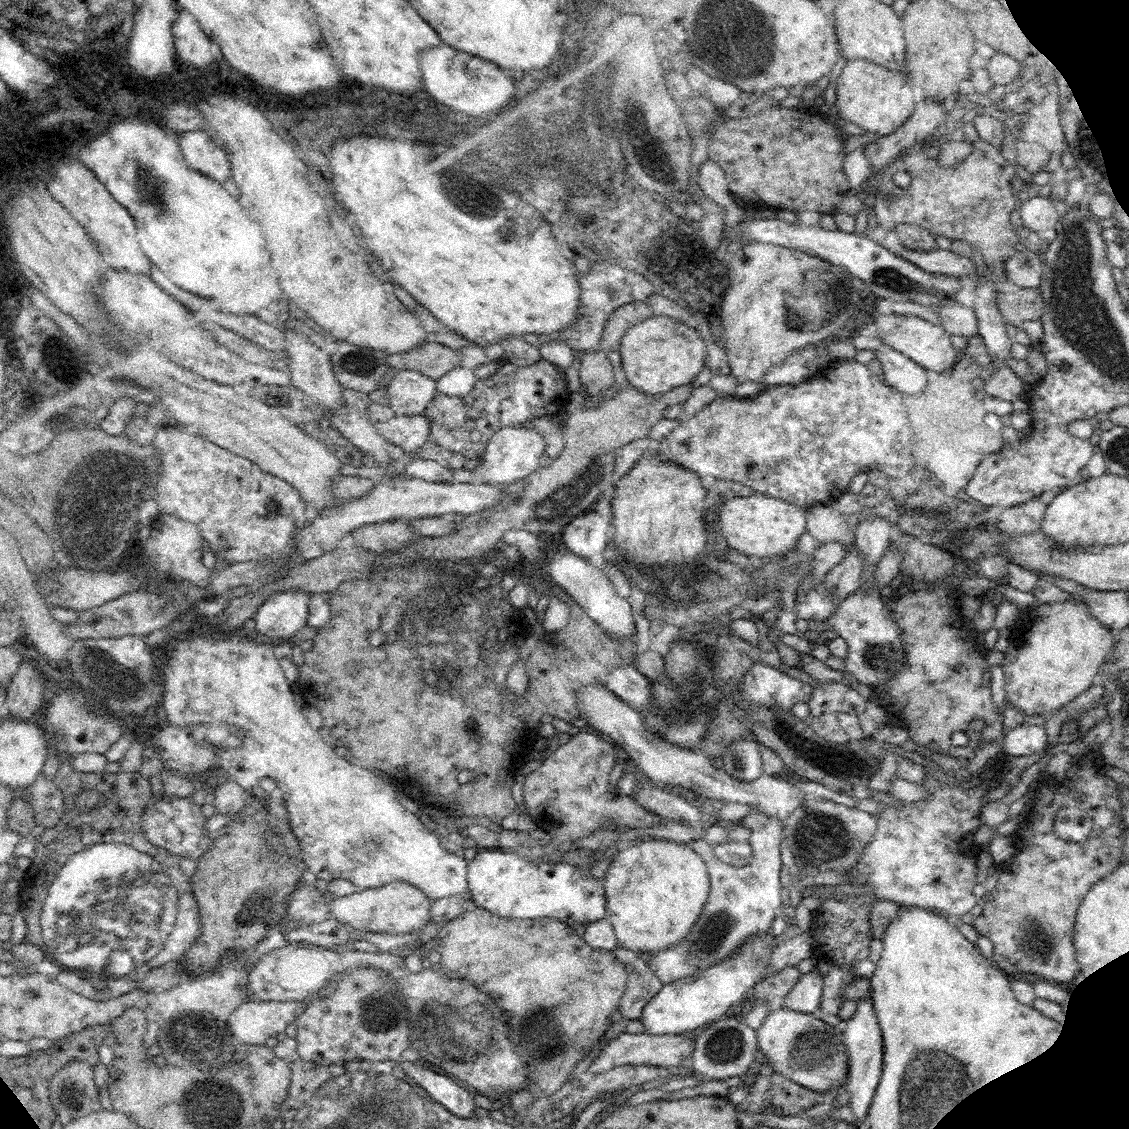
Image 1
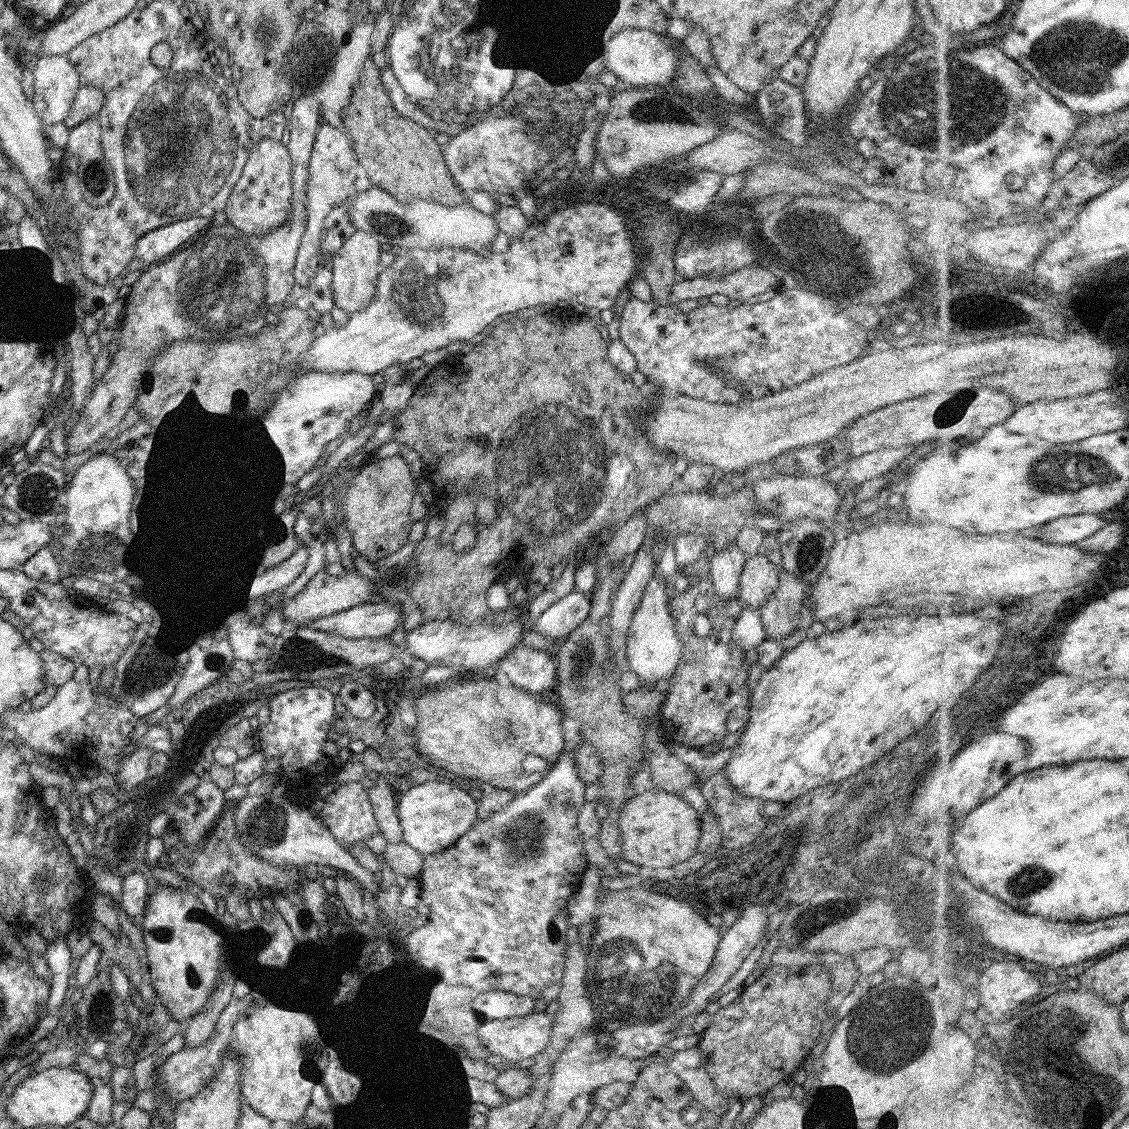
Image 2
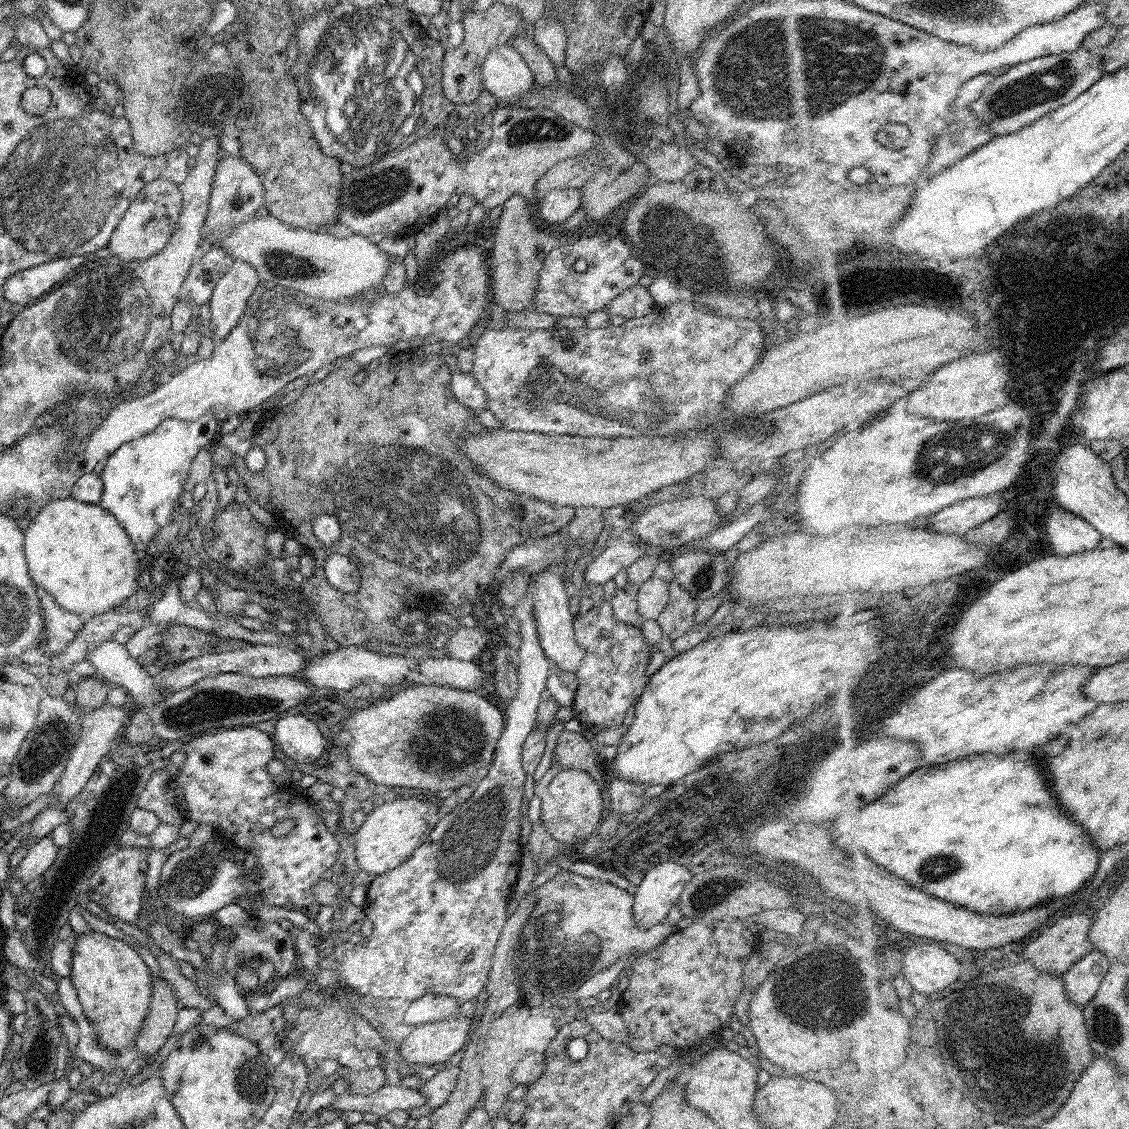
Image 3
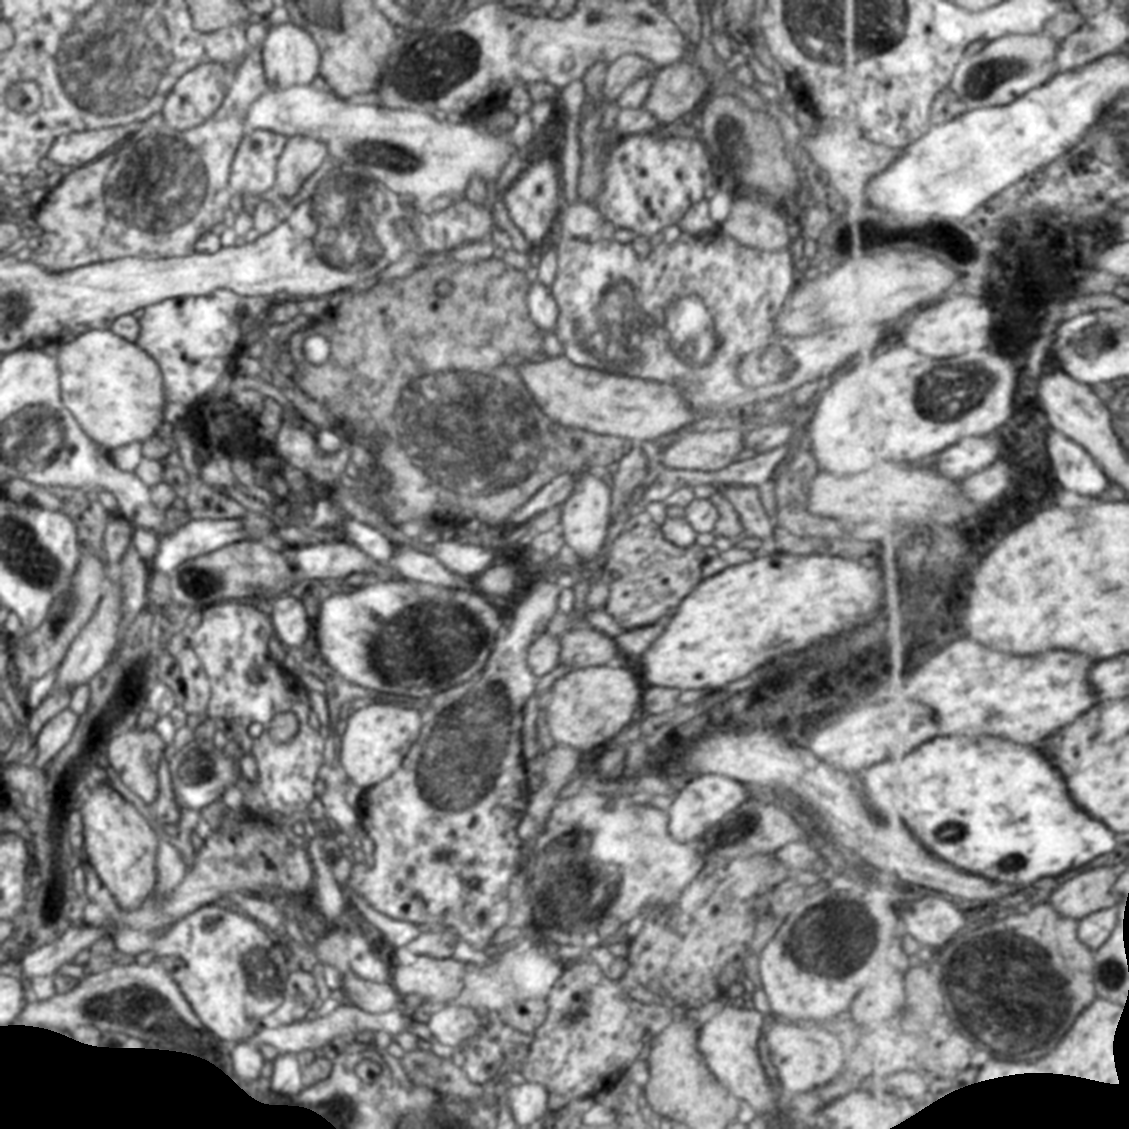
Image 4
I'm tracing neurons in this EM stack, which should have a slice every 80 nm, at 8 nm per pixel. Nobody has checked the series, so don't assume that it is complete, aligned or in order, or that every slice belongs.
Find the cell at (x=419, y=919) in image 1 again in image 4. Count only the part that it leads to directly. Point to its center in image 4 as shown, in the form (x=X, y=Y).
(x=300, y=157)

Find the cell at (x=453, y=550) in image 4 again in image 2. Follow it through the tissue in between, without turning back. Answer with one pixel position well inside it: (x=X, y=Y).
(x=559, y=620)

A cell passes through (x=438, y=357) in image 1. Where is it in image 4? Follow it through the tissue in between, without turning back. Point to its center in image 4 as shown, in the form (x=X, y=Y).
(x=730, y=527)

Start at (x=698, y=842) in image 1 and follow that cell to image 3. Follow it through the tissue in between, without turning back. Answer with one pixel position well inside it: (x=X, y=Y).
(x=61, y=627)

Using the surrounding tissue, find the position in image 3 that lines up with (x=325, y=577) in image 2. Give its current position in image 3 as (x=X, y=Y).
(x=214, y=617)

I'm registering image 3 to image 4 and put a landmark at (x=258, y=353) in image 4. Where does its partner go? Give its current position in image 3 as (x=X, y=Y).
(x=208, y=482)

